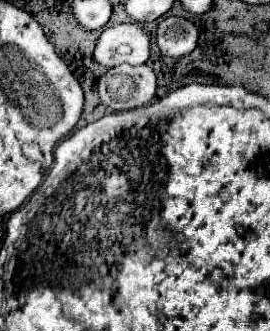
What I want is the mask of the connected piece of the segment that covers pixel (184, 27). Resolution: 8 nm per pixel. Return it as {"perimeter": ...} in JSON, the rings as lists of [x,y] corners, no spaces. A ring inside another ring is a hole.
{"perimeter":[[[168,16],[158,24],[156,42],[158,42],[158,48],[164,56],[182,58],[196,48],[198,30],[186,18]]]}

